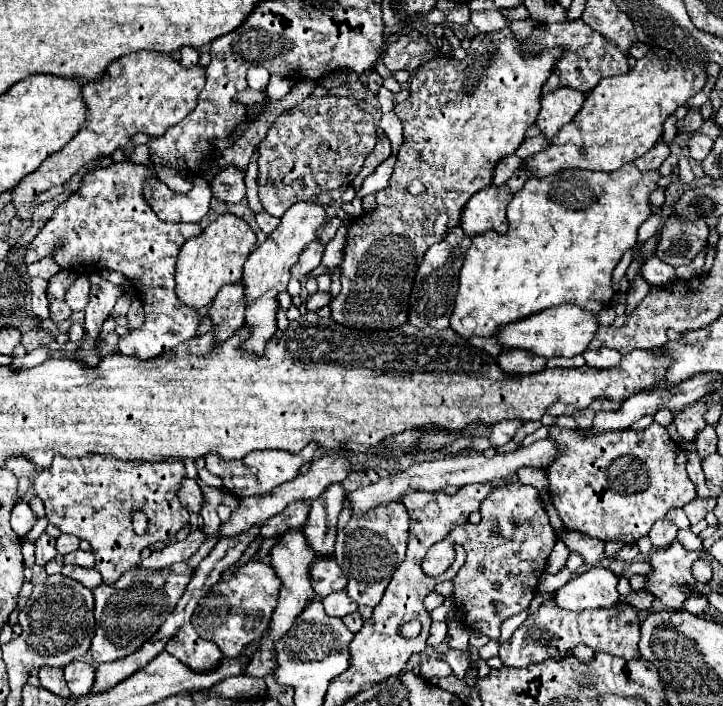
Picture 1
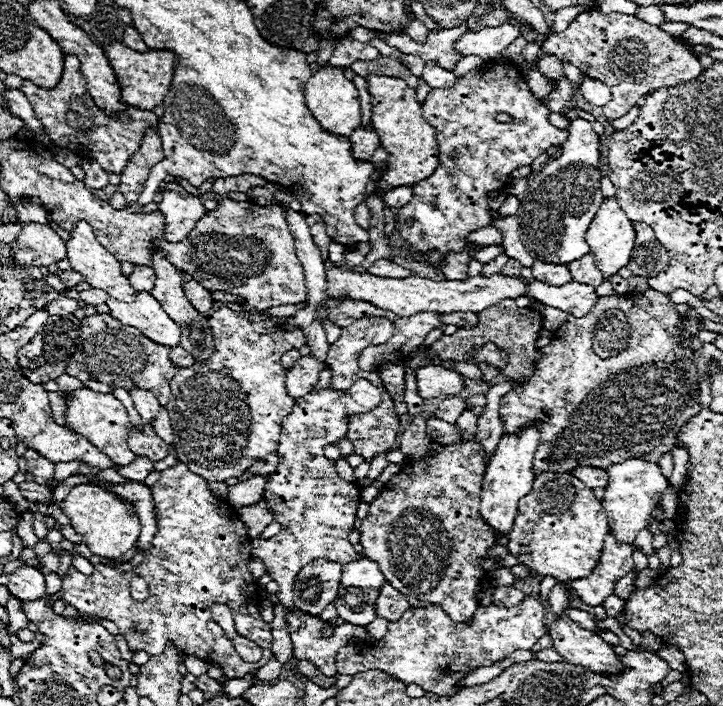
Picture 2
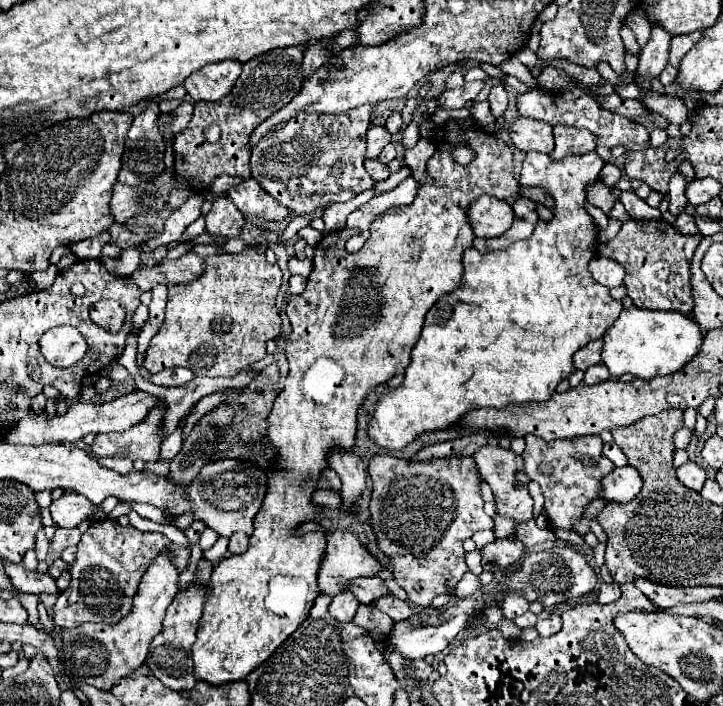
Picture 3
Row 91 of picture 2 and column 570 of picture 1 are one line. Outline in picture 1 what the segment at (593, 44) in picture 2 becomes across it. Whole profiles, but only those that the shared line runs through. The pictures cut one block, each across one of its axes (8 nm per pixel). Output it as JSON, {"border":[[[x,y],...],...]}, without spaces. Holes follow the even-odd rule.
{"border":[[[554,600],[542,602],[542,606],[532,612],[526,622],[500,644],[500,660],[508,668],[524,668],[532,666],[536,662],[546,660],[562,660],[572,654],[574,646],[586,644],[598,652],[616,654],[620,658],[640,658],[638,652],[638,640],[640,640],[640,616],[638,610],[632,608],[626,602],[618,602],[612,608],[600,608],[600,610],[564,610]]]}

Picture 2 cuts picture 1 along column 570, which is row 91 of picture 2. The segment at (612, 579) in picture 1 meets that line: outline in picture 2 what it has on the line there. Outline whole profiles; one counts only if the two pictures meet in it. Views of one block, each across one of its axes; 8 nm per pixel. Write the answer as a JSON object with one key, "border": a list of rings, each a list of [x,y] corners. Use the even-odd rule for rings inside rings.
{"border":[[[588,76],[582,78],[580,94],[592,106],[606,106],[606,102],[610,102],[610,98],[612,98],[612,94],[610,94],[610,90],[608,90],[606,84],[602,84],[598,80],[592,80]]]}

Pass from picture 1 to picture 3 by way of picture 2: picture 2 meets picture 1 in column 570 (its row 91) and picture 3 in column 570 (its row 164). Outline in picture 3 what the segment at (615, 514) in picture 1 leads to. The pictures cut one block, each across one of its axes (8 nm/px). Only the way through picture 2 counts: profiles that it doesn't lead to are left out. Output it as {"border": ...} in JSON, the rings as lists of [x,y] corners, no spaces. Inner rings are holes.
{"border":[[[526,434],[526,450],[522,454],[526,462],[526,474],[536,480],[546,498],[548,518],[554,526],[570,530],[570,526],[582,518],[584,506],[598,498],[600,480],[614,468],[614,464],[602,454],[602,438],[592,434],[584,438],[566,438],[546,442],[534,434]]]}

